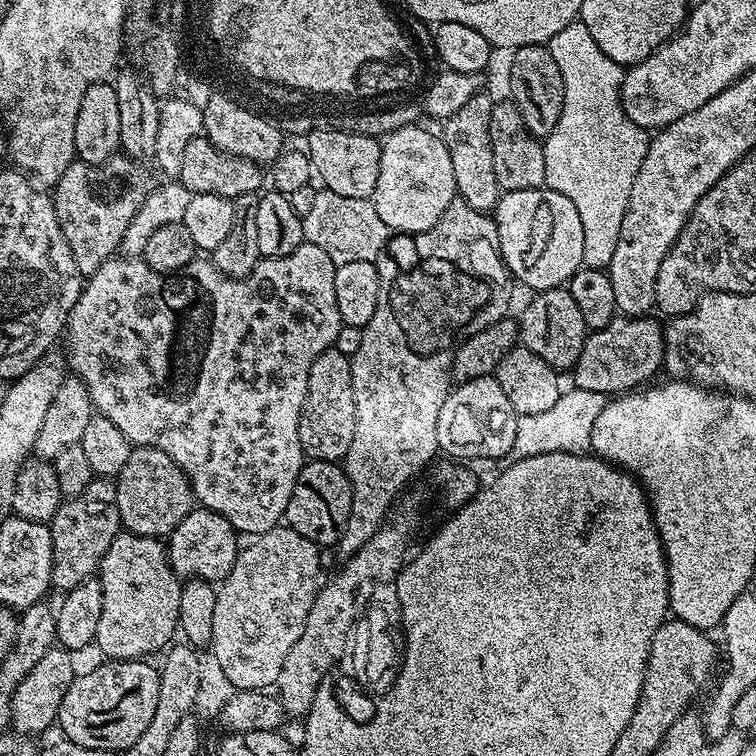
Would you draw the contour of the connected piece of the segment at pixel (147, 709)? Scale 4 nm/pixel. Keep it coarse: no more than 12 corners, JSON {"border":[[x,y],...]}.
{"border":[[144,658],[81,671],[62,698],[69,744],[122,754],[154,718]]}

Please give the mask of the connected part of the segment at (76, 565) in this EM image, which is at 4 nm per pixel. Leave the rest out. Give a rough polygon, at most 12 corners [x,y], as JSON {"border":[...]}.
{"border":[[94,478],[50,522],[52,588],[100,571],[120,535],[116,485]]}

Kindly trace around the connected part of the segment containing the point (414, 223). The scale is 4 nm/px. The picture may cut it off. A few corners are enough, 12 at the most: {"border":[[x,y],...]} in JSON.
{"border":[[410,124],[383,137],[370,199],[393,233],[457,199],[450,150]]}

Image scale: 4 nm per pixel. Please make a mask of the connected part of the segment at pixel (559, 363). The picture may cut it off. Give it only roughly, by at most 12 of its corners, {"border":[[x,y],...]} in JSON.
{"border":[[567,287],[537,292],[519,343],[572,369],[590,331]]}

